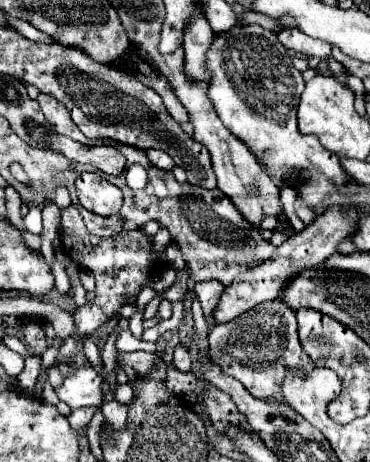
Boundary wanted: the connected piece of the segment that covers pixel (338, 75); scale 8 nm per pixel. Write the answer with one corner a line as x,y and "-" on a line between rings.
328,57
328,71
332,73
332,77
336,81
340,81
342,85
346,85
346,79
348,79
348,73
344,71
344,67
340,63
336,63
332,57

